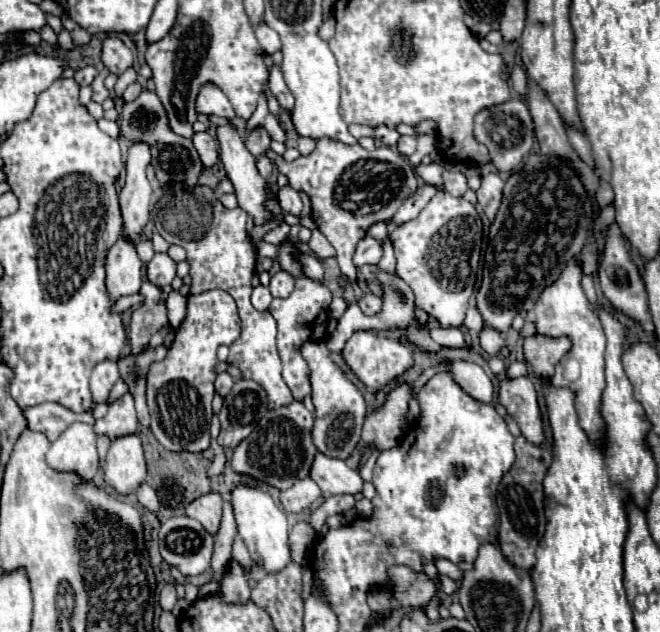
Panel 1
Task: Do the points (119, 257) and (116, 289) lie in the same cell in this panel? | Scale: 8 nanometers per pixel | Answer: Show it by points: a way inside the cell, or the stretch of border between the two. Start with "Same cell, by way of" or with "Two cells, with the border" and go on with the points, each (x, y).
Same cell, by way of (116, 272)

